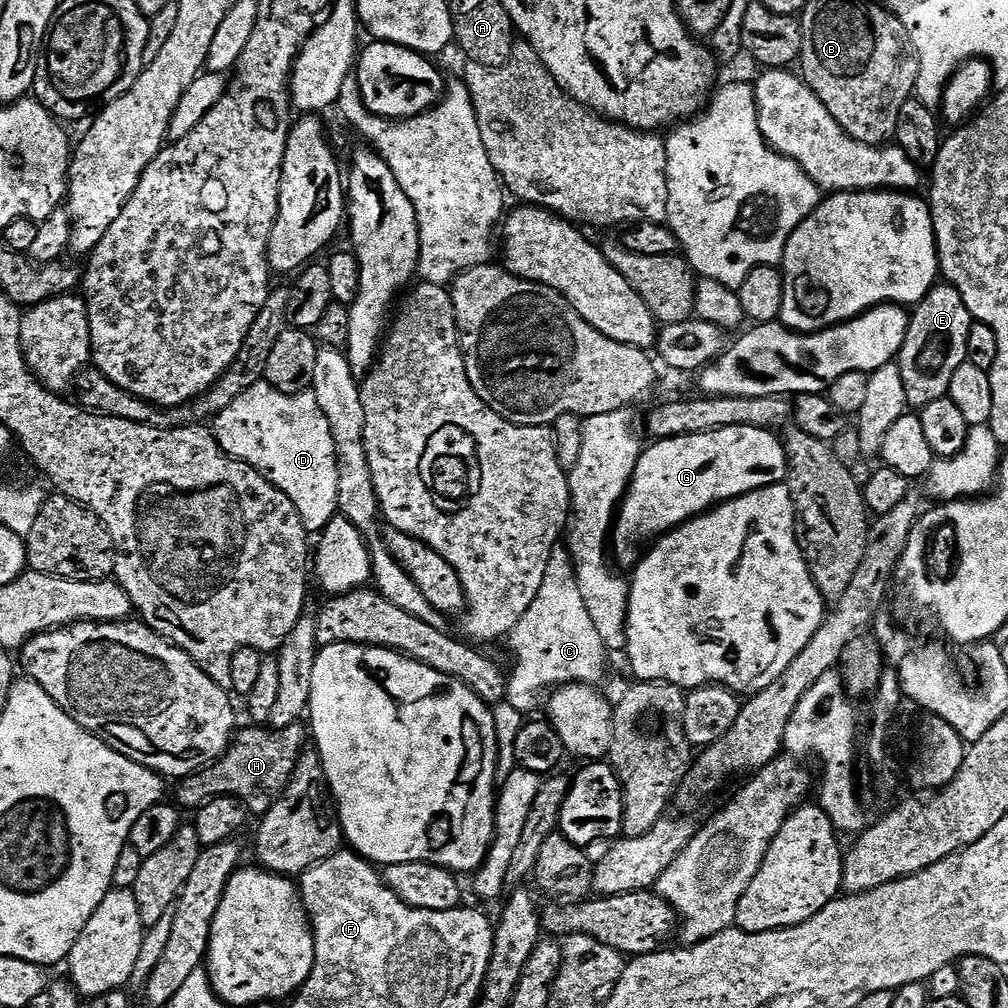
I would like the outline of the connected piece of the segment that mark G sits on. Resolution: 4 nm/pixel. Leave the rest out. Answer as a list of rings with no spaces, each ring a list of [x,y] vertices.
[[[726,426],[719,428],[717,432],[658,440],[649,445],[649,448],[647,445],[640,453],[632,475],[632,483],[629,484],[624,499],[620,502],[614,527],[610,533],[610,548],[614,553],[615,563],[621,569],[635,569],[645,546],[651,545],[665,532],[679,528],[687,520],[692,520],[726,500],[733,500],[735,496],[745,496],[747,492],[771,484],[782,484],[788,479],[788,459],[784,453],[781,437],[775,431],[766,428]]]

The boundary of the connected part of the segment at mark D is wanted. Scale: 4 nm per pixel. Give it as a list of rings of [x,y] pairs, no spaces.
[[[263,382],[250,386],[214,417],[214,435],[222,451],[258,470],[294,502],[309,533],[320,534],[338,515],[336,443],[330,422],[311,390],[291,396]]]

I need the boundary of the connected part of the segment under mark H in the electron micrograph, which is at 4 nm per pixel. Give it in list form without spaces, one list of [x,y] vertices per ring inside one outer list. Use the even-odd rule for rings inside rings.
[[[303,723],[291,724],[288,728],[279,730],[268,726],[251,727],[241,727],[233,735],[232,745],[221,760],[215,760],[208,767],[179,781],[180,789],[177,790],[175,799],[181,809],[201,808],[215,796],[236,796],[252,814],[263,814],[272,809],[274,802],[290,782],[298,758],[306,751],[306,728]]]

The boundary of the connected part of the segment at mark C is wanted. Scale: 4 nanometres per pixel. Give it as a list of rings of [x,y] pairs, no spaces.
[[[559,544],[551,552],[542,587],[535,593],[534,602],[521,611],[508,637],[517,665],[509,675],[505,699],[525,716],[531,715],[539,702],[541,705],[538,696],[546,689],[570,683],[601,683],[609,658],[582,599],[577,572],[565,545]]]

